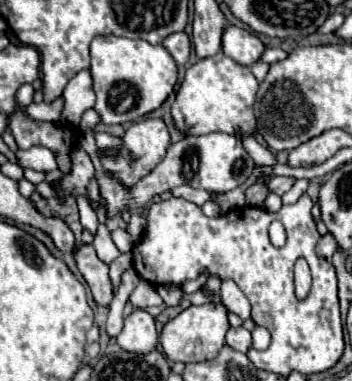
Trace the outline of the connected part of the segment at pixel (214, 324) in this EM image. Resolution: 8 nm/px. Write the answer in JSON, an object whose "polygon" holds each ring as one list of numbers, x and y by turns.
{"polygon":[[204,304,204,306,190,306,182,310,176,318,164,324,160,332,160,346,164,356,170,362,204,362,218,356,220,348,224,346,224,334,228,332,228,316,222,304]]}

